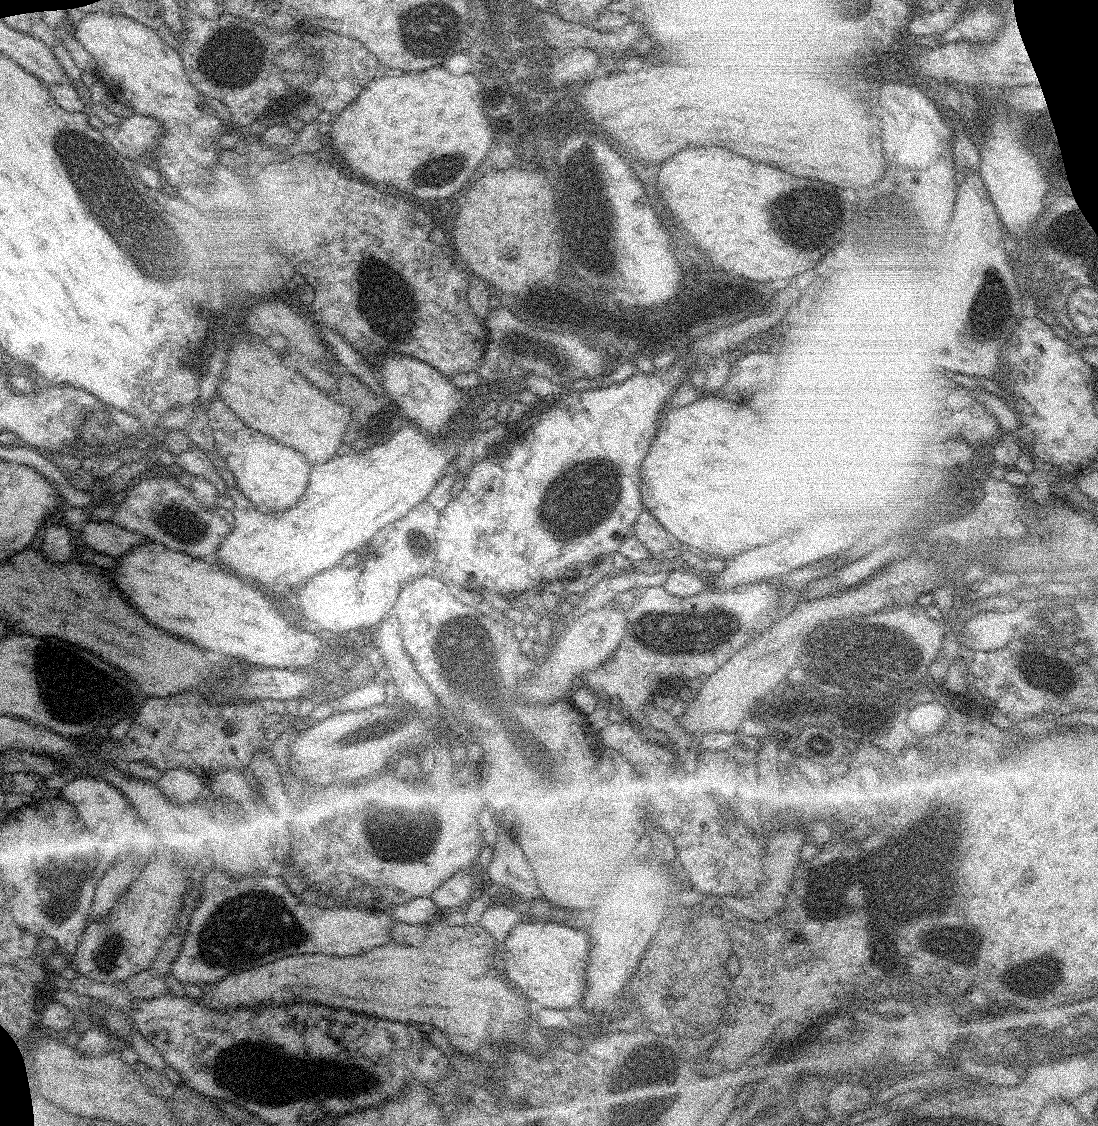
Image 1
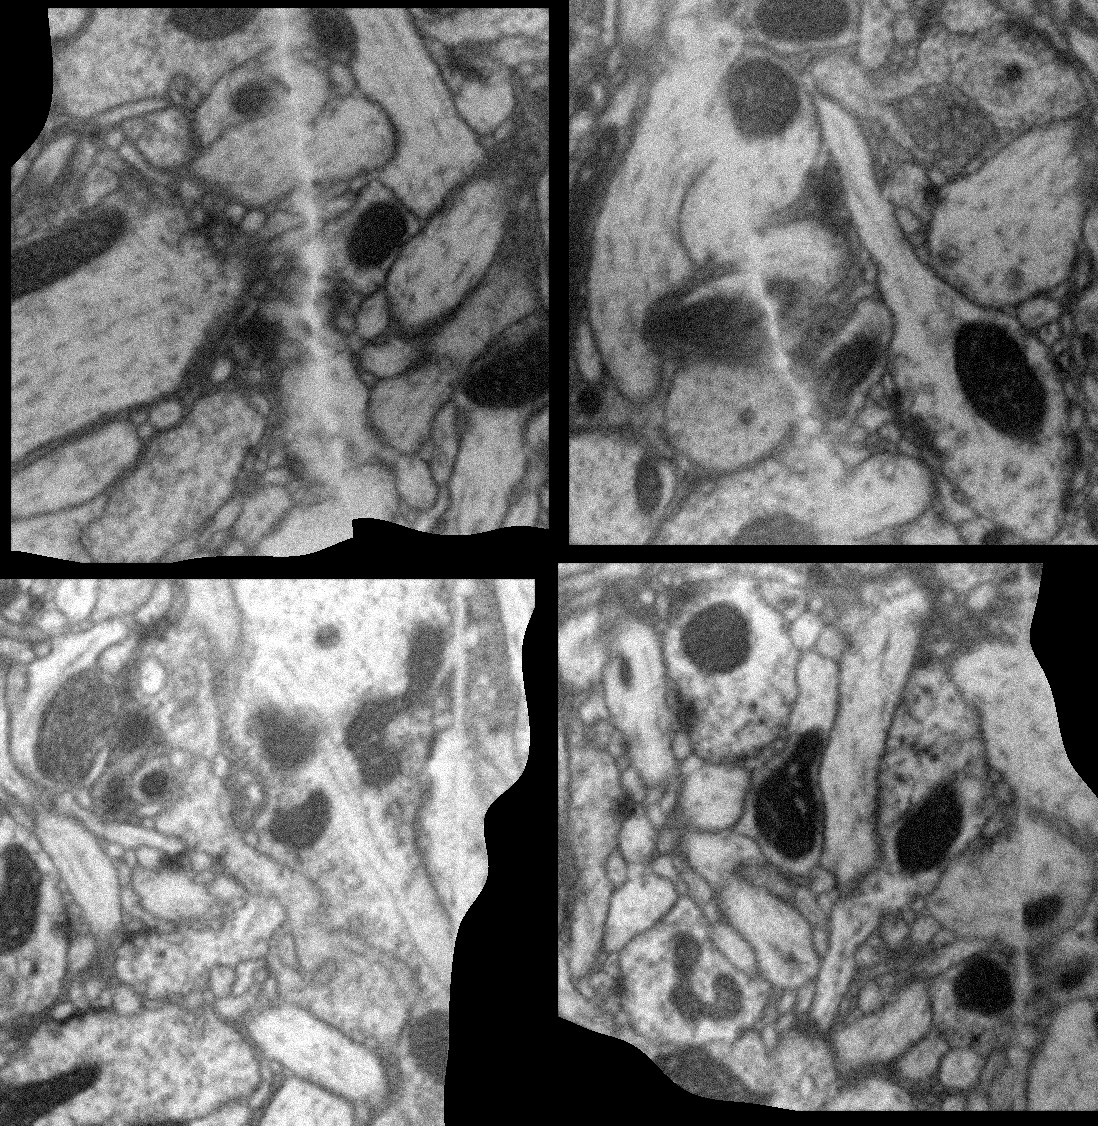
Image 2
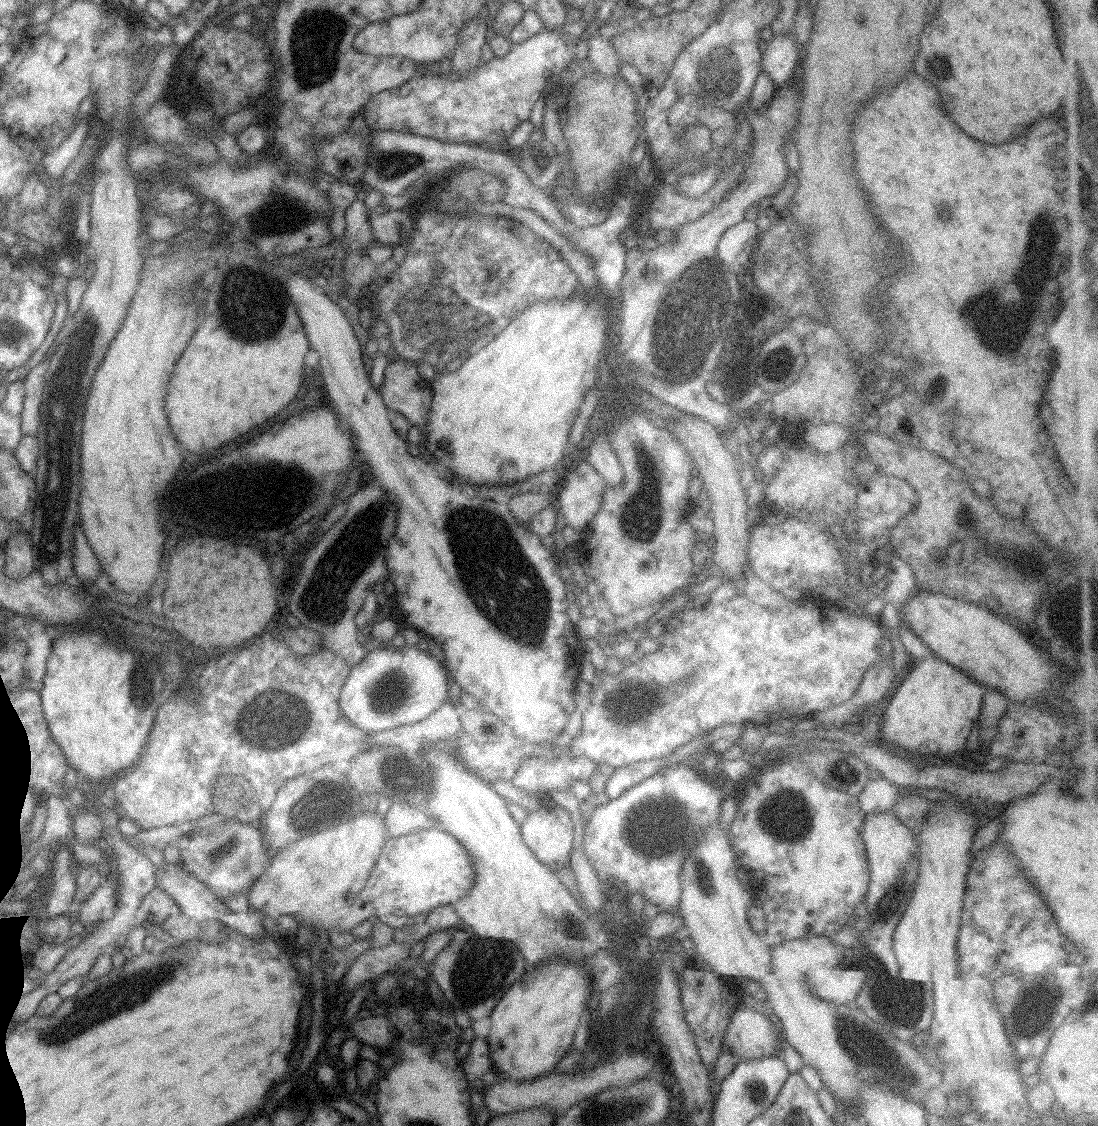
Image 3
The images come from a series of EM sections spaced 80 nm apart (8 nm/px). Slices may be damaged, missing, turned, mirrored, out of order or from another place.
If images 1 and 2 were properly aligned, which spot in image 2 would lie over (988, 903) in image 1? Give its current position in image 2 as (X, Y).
(338, 673)

